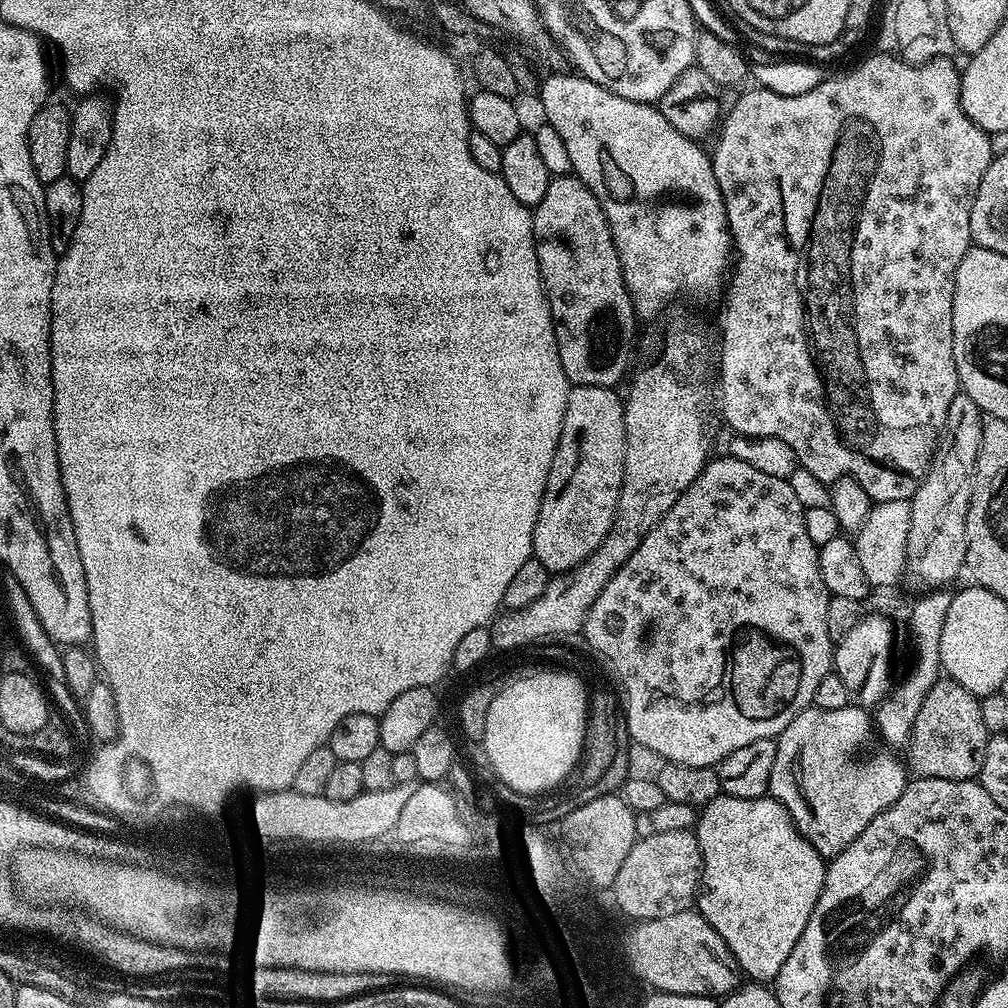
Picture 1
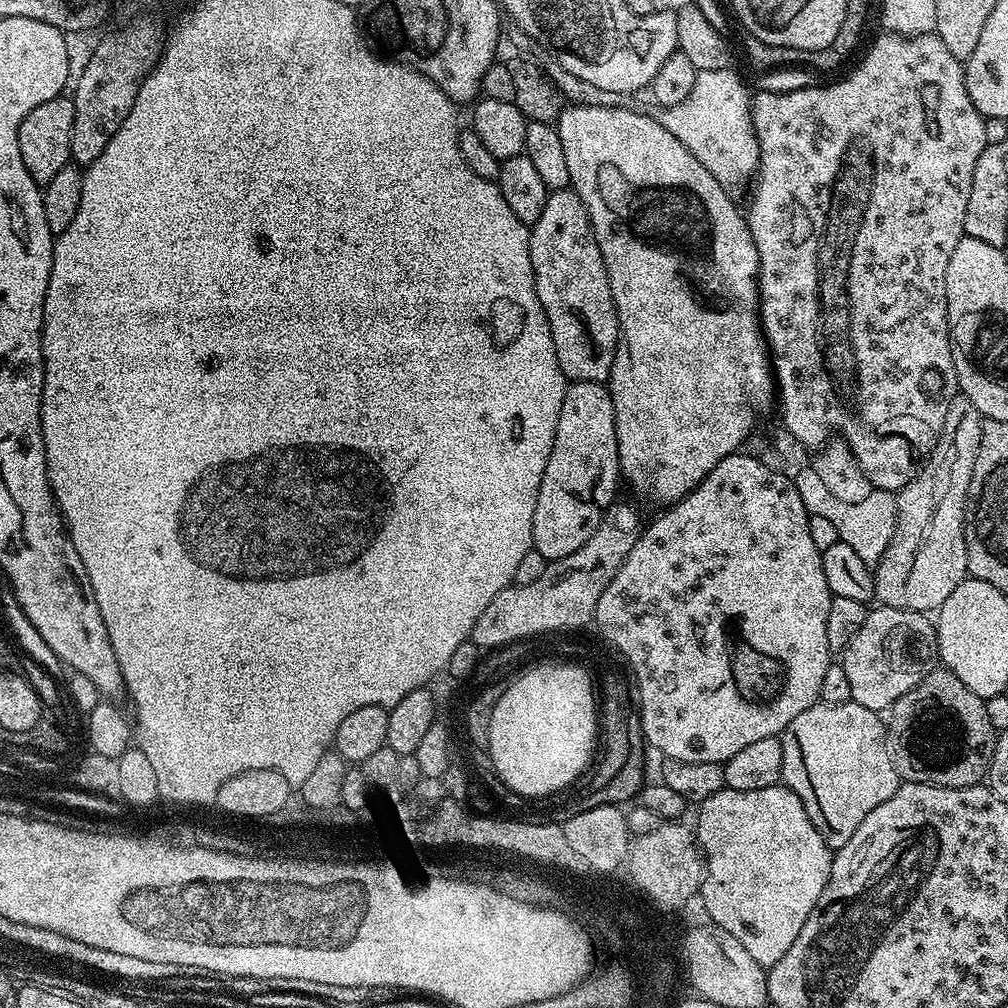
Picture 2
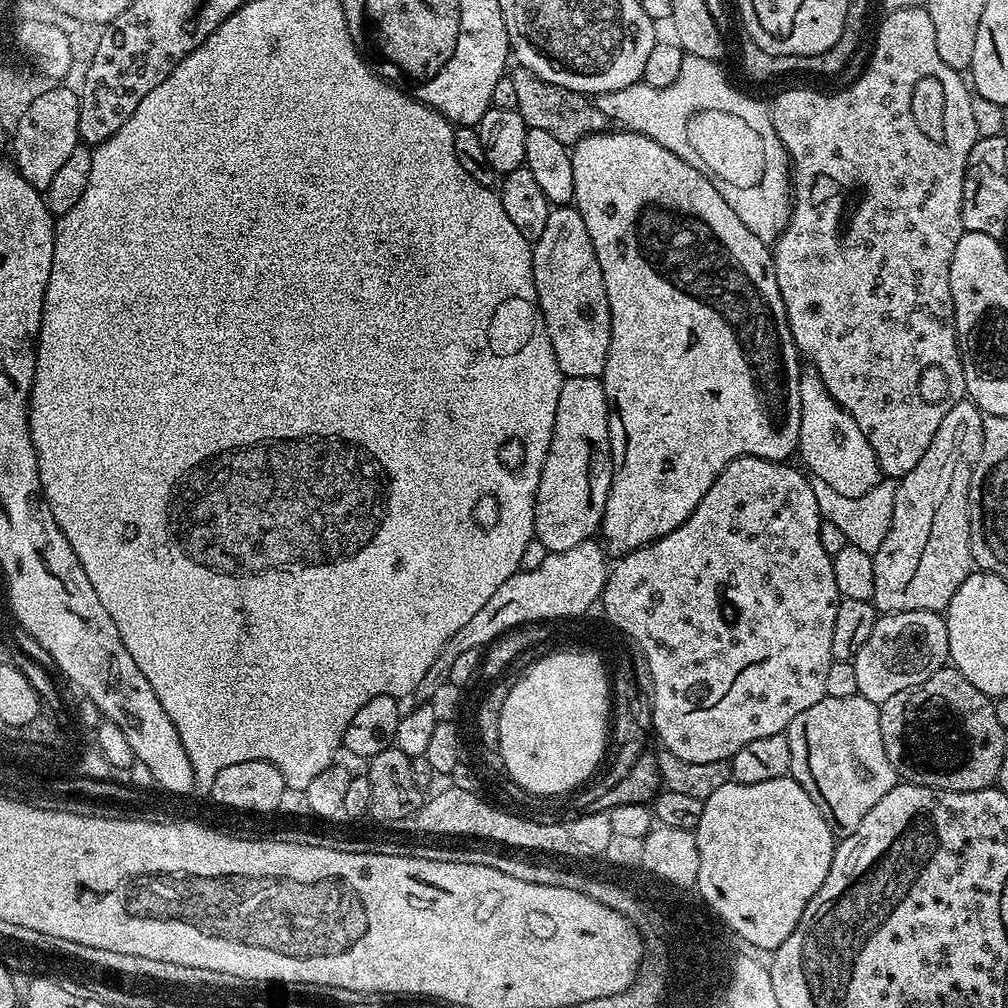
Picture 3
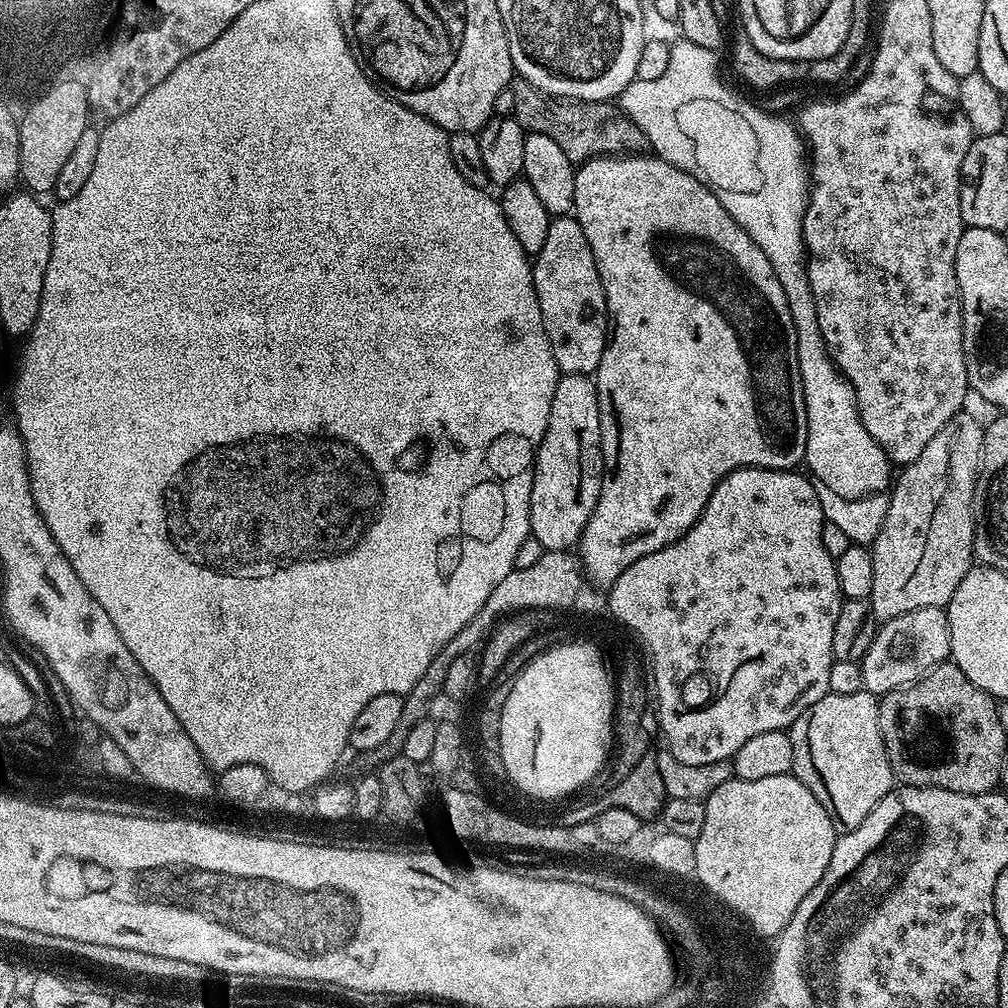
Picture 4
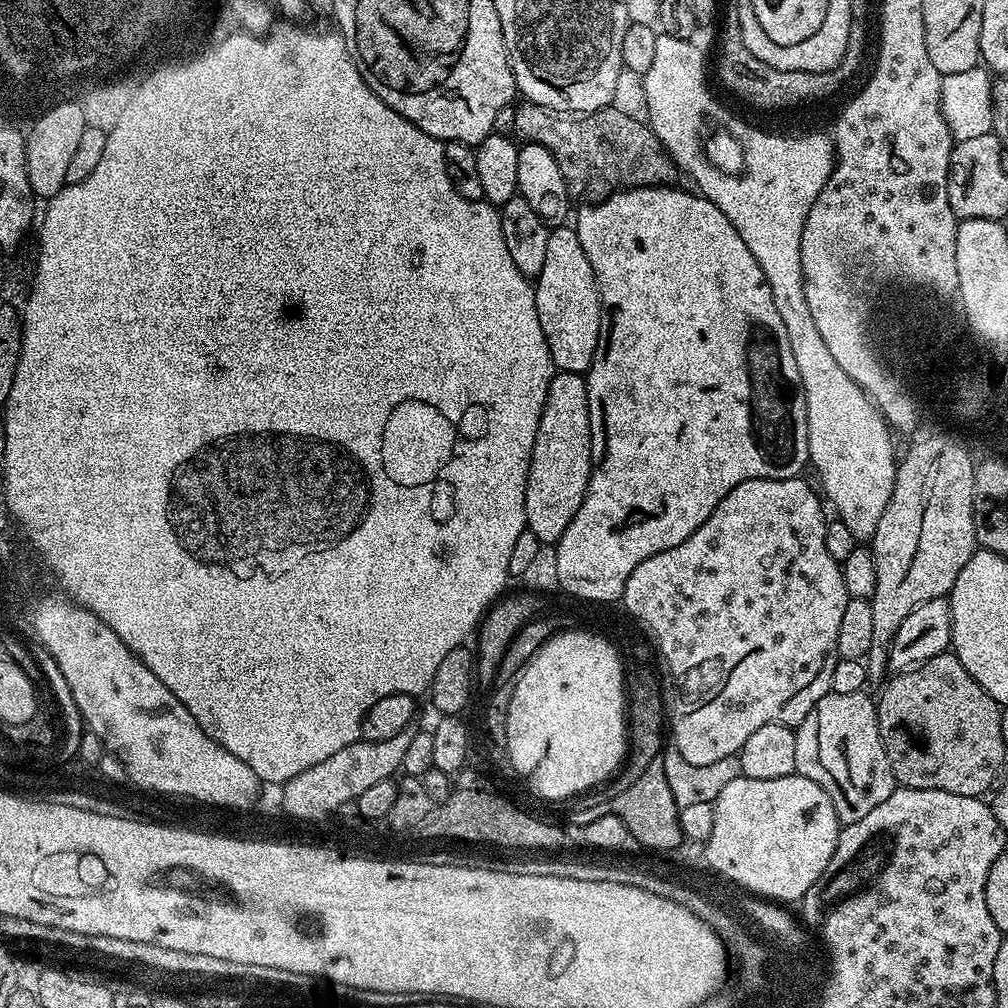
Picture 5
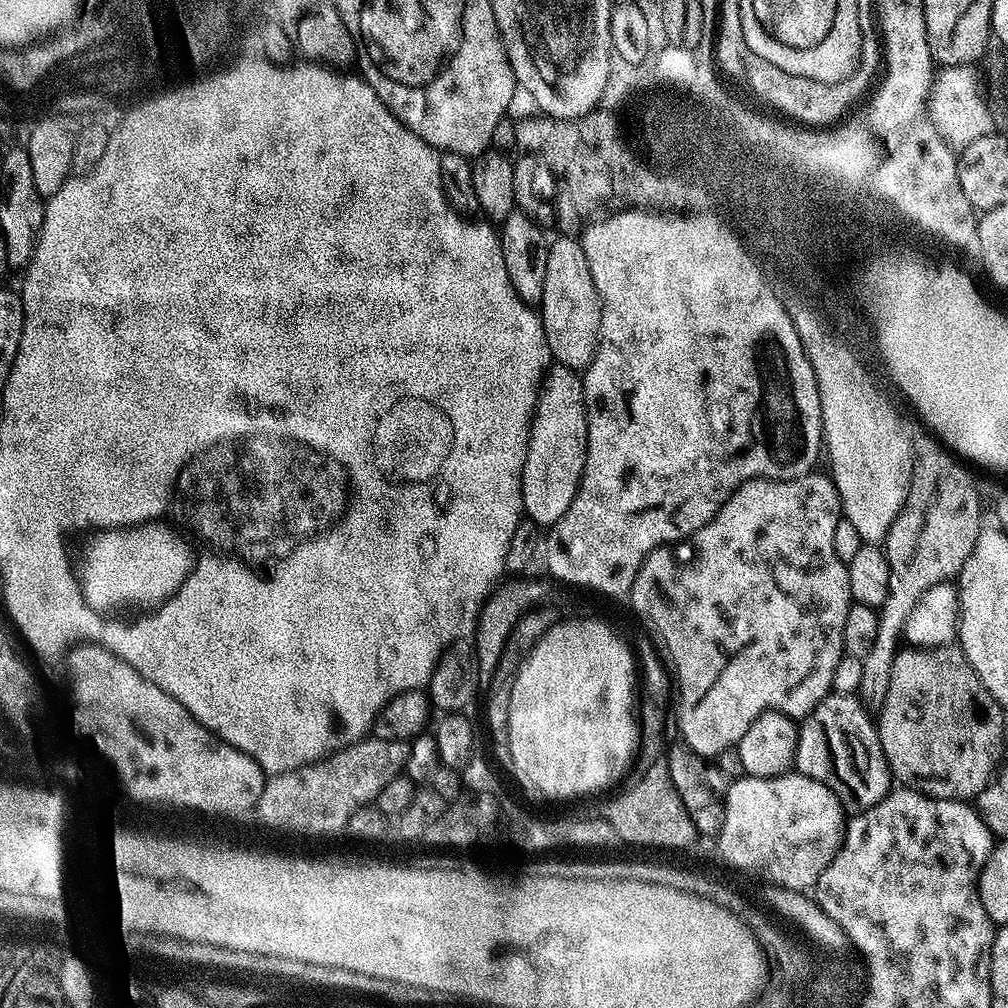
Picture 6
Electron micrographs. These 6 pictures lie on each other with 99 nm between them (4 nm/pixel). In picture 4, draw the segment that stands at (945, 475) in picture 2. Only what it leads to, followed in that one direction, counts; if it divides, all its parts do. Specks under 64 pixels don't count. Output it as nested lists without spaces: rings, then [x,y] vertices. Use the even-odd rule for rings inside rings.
[[[962,410],[950,418],[950,422],[946,422],[946,426],[942,426],[930,442],[926,442],[926,450],[922,450],[914,462],[903,465],[901,472],[904,473],[897,480],[895,477],[888,496],[885,520],[870,545],[874,562],[874,590],[870,603],[877,621],[893,620],[902,614],[910,614],[910,610],[947,609],[954,598],[954,590],[958,590],[962,578],[966,578],[974,566],[972,503],[983,441],[981,421],[976,421],[968,410]]]

